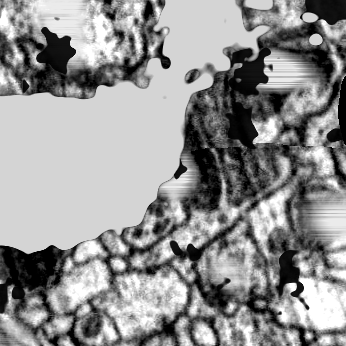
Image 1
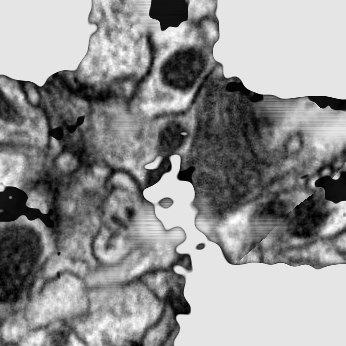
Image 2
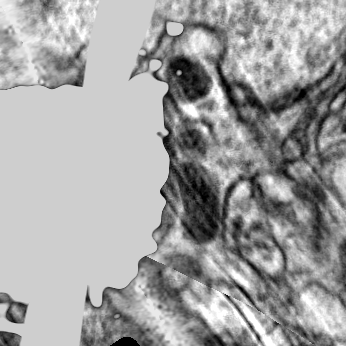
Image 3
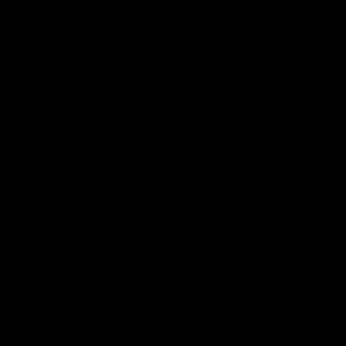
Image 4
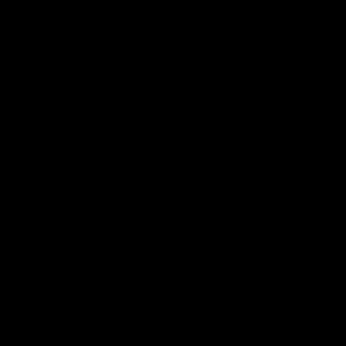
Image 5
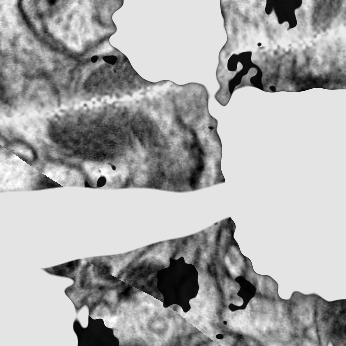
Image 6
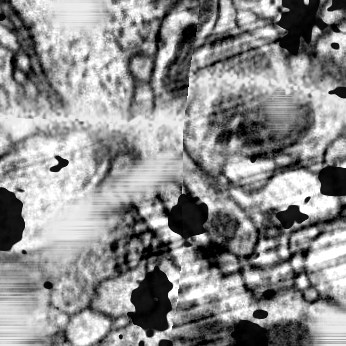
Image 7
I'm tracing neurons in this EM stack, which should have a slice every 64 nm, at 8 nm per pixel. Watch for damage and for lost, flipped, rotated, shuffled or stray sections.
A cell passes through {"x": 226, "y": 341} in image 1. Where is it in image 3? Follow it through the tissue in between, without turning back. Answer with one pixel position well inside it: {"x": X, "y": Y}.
{"x": 92, "y": 320}

